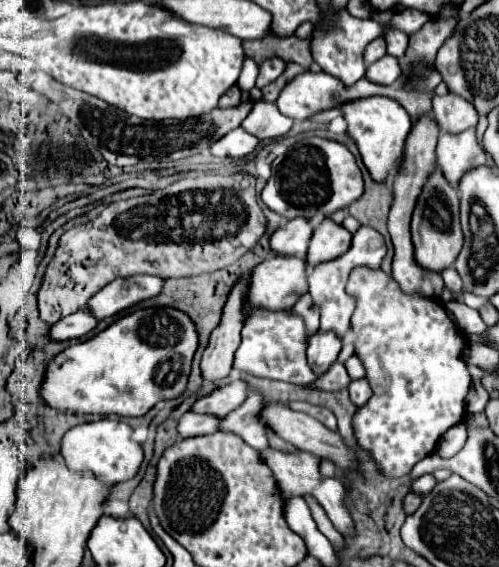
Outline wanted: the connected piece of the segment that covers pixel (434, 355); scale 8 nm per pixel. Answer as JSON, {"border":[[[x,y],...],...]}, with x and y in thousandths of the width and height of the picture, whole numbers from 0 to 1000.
{"border":[[[707,476],[695,511],[715,529],[715,543],[703,561],[703,582],[711,586],[711,624],[727,635],[735,670],[747,684],[747,698],[731,716],[715,720],[707,734],[711,776],[719,790],[743,797],[743,808],[768,840],[804,843],[820,836],[840,811],[872,794],[872,783],[904,751],[928,744],[932,698],[944,677],[944,663],[928,635],[932,596],[880,533],[836,519],[808,519],[796,497],[768,476]]]}

